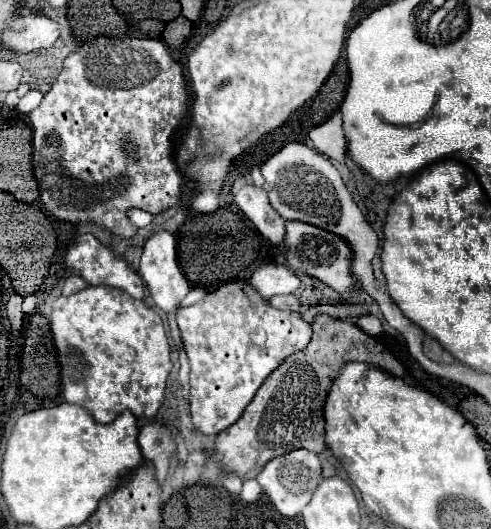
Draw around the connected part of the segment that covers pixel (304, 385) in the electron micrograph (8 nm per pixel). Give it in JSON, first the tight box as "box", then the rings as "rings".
{"box":[202,314,406,484],"rings":[[[318,314],[312,320],[312,332],[310,344],[304,350],[286,356],[286,360],[266,378],[240,420],[226,428],[226,432],[218,434],[214,446],[216,454],[208,464],[210,470],[204,470],[202,474],[204,484],[218,484],[216,468],[236,472],[240,478],[256,478],[256,474],[262,470],[262,464],[274,456],[296,448],[306,448],[316,454],[324,452],[324,402],[332,380],[346,362],[366,362],[398,378],[404,378],[406,374],[404,366],[388,350],[384,350],[372,336],[362,332],[352,322]]]}

